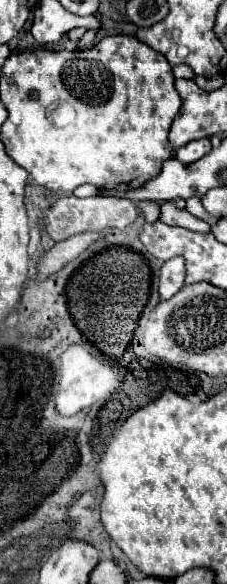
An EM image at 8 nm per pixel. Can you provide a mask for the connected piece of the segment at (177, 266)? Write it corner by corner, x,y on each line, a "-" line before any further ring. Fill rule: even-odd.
174,256
174,258
166,260
160,270
160,296
164,300
172,298
184,286
184,278
186,278
184,258

